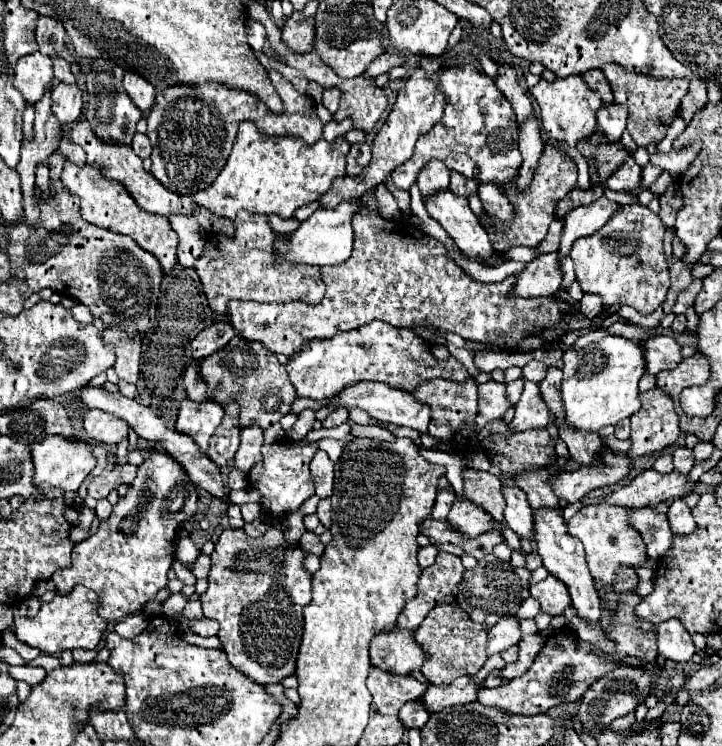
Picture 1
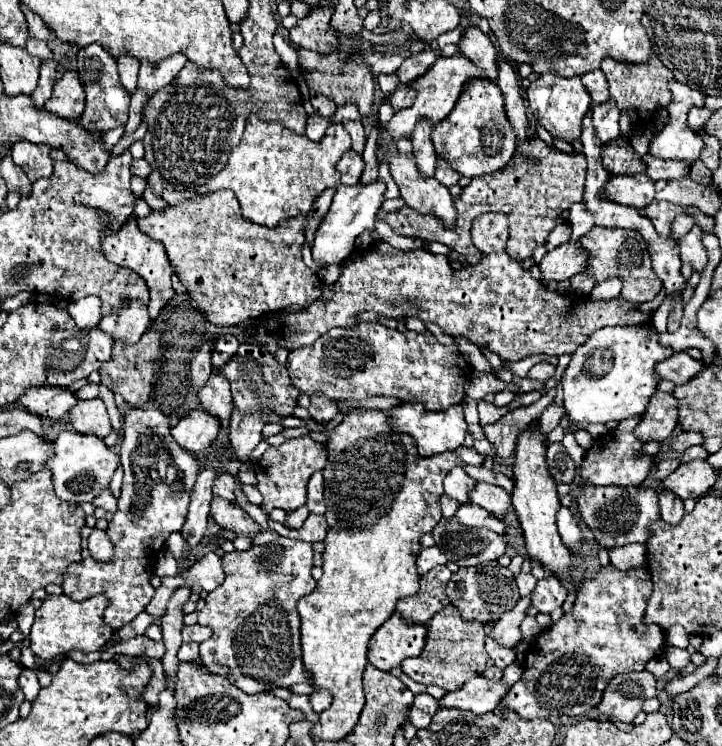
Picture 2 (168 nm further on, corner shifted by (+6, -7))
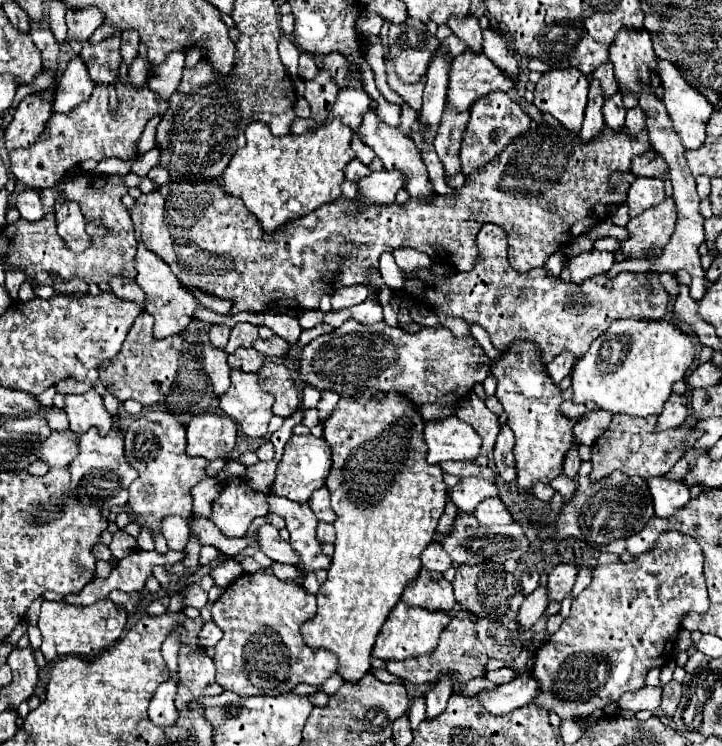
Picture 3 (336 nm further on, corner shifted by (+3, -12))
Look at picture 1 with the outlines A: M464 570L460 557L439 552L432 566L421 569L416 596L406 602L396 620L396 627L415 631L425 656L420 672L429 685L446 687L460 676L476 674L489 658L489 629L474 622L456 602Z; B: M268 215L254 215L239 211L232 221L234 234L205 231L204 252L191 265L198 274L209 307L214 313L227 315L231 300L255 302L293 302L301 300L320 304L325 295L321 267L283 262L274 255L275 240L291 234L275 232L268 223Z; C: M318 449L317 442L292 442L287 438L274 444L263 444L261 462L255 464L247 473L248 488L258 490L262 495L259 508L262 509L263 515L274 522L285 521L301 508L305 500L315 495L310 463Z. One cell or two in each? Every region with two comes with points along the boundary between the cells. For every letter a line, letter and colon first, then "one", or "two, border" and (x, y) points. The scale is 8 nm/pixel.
A: two, border (455, 602), (451, 601), (436, 605), (423, 618), (415, 631)
B: one
C: one

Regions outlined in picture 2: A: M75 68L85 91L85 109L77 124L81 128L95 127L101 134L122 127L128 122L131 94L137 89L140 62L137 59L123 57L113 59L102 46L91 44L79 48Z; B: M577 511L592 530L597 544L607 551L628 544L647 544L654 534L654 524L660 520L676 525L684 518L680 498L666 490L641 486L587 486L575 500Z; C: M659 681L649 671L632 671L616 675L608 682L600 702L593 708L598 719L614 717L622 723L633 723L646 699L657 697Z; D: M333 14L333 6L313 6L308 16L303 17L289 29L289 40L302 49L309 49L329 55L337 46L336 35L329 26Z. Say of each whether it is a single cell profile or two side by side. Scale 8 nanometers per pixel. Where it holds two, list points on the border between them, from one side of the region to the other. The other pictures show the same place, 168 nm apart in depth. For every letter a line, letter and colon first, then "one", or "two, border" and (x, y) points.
A: two, border (117, 60), (116, 68), (119, 83), (130, 94)
B: two, border (658, 490), (658, 510), (661, 519)
C: one
D: one

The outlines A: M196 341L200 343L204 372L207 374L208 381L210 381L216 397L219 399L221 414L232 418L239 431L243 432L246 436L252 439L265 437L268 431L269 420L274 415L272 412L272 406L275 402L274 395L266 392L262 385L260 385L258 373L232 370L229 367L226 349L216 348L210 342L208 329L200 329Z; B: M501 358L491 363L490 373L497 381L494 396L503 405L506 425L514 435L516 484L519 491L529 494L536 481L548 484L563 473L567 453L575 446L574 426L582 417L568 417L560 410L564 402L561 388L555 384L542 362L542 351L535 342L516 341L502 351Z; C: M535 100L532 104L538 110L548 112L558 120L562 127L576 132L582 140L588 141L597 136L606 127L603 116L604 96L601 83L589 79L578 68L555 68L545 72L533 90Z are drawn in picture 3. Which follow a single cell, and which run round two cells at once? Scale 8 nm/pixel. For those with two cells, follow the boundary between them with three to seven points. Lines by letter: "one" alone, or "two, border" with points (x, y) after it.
A: two, border (231, 369), (227, 388), (217, 396)
B: one
C: two, border (590, 79), (587, 101), (579, 132)

